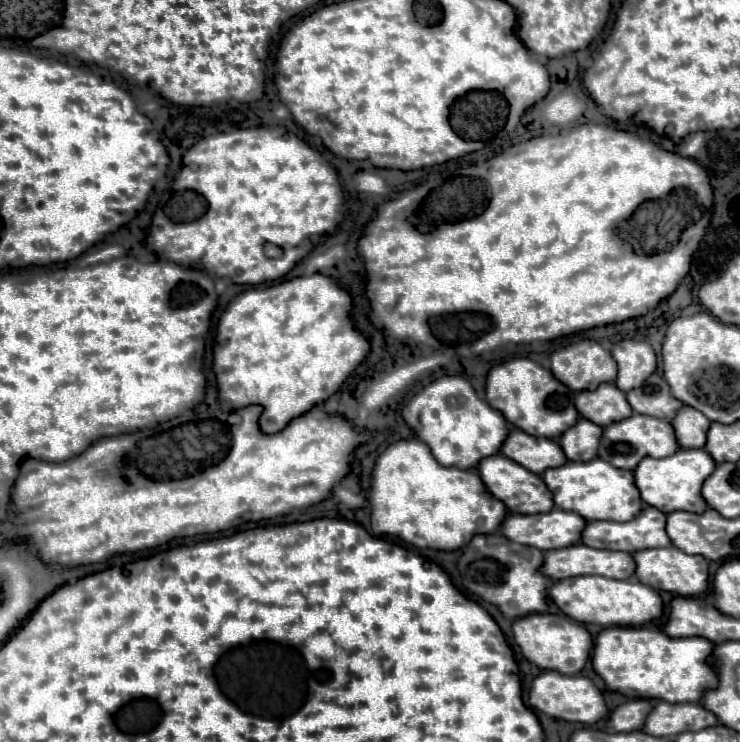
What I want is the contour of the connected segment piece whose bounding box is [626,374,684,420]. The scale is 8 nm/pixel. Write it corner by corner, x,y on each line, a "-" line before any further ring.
652,374
644,382
644,386
630,390
626,398
634,412
648,414
654,418
666,418
666,420
672,420
678,408
684,406
678,398
672,398
668,382
658,374

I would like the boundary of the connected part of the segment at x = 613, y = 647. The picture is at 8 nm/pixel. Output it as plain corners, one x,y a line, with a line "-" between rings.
606,628
598,634
592,664
610,690
632,698
658,698
666,702
700,702
704,692
718,686
716,666
708,664
714,644
706,638
670,638
650,628

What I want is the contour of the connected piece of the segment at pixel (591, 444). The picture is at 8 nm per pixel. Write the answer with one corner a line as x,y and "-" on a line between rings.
580,418
576,426
566,430
566,434
560,436
560,446
568,460
580,460
590,462
590,458
596,456
598,444
602,438
602,426

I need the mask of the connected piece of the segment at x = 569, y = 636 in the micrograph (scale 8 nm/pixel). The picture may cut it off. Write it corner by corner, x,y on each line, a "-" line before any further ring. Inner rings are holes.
528,614
524,618
518,618
512,630
514,630
514,640
520,646
522,654
542,670
556,670
560,674
578,674
590,658
592,650
590,632
582,624
570,620
568,616

